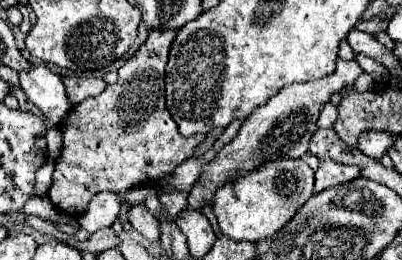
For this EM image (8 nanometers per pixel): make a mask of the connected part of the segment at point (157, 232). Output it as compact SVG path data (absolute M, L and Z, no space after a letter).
M133 206L129 210L129 222L133 228L143 234L149 242L161 242L161 228L159 220L145 208L145 206Z

